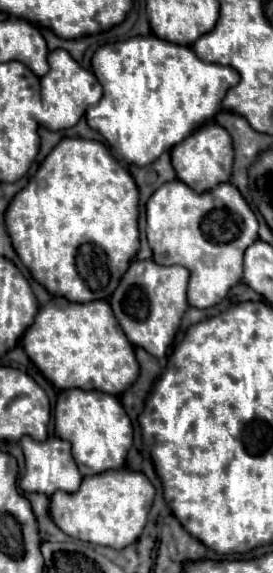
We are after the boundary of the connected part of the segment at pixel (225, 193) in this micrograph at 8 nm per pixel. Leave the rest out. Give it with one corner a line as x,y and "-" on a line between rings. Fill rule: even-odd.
175,179
161,185
161,189
157,189
157,193
153,193
147,201
147,241
155,263
181,265
191,273
187,289
189,305
195,309
207,309
221,303
229,289
241,281
243,253
249,245
253,245
253,241
257,241
257,217
231,183
217,185
217,189
211,189
209,193
193,193
193,189
189,189
183,181

